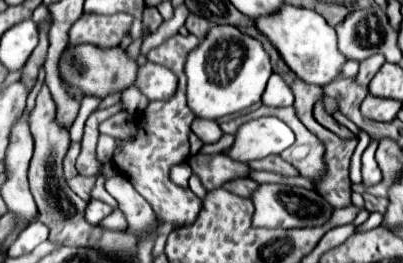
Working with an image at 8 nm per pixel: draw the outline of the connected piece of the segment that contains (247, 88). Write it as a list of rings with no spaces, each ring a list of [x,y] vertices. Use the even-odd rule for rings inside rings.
[[[215,24],[211,26],[211,30],[207,32],[207,36],[199,42],[197,48],[193,48],[189,54],[187,54],[187,60],[185,60],[185,76],[187,76],[187,106],[193,110],[193,114],[197,118],[207,118],[207,120],[215,120],[215,118],[221,118],[221,116],[227,116],[227,114],[235,114],[235,112],[241,112],[253,104],[257,104],[263,96],[263,90],[265,90],[265,84],[271,76],[273,68],[271,68],[271,60],[263,48],[263,44],[259,40],[255,40],[253,36],[249,34],[243,34],[239,28],[235,26],[229,26],[229,24]],[[221,40],[241,40],[243,42],[243,48],[245,48],[245,58],[243,58],[243,64],[239,66],[237,70],[237,76],[233,80],[229,80],[227,84],[219,84],[219,82],[213,82],[209,76],[207,76],[207,70],[205,70],[205,60],[211,52],[211,48],[215,48]]]

